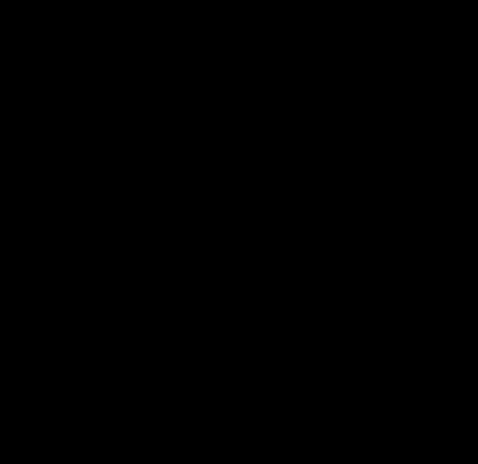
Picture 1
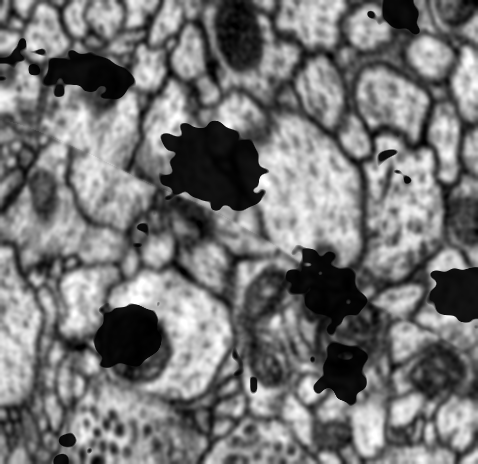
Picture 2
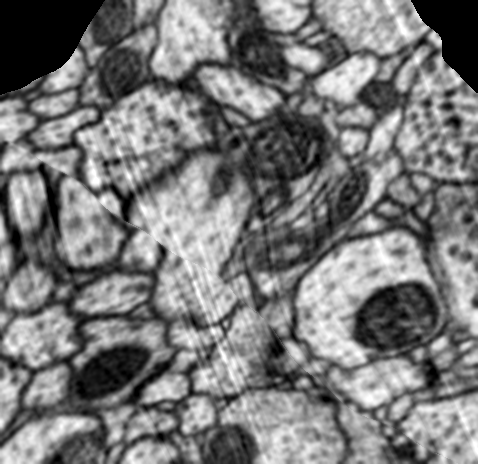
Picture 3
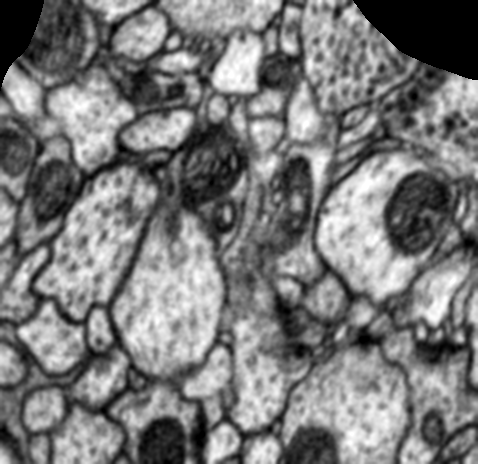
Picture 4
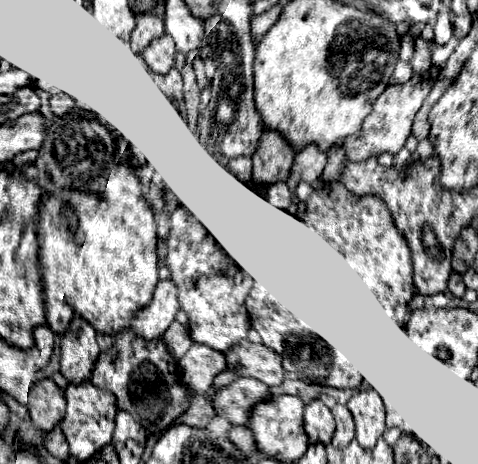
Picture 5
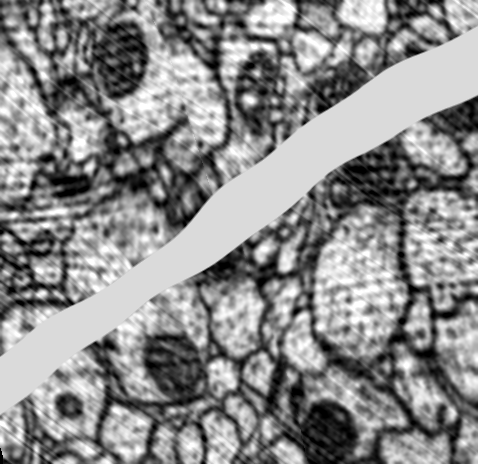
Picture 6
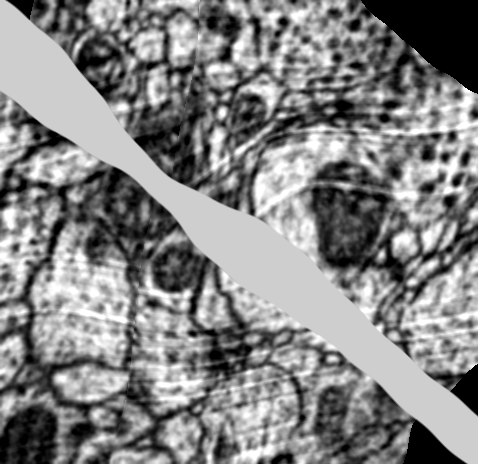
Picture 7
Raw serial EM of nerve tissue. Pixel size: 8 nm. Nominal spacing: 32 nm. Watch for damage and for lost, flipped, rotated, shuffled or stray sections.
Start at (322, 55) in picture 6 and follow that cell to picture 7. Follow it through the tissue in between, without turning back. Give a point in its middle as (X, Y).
(221, 76)

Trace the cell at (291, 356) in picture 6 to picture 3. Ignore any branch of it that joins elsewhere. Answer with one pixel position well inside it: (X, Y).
(184, 335)

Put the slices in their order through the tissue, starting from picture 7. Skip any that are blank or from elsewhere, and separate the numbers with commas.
7, 2, 3, 5, 4, 6

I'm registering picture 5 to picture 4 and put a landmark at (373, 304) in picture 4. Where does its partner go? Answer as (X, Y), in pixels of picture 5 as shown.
(323, 151)

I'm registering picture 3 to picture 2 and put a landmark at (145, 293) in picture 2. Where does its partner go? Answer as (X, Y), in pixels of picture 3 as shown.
(331, 342)

